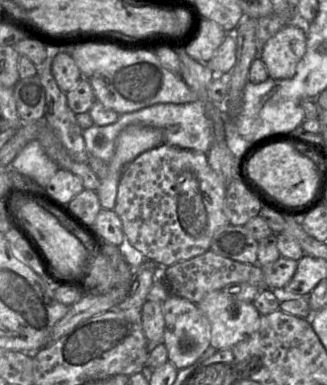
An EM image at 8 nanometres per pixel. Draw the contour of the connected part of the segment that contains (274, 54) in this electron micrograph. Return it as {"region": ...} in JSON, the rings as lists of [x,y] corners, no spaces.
{"region":[[[287,24],[271,37],[260,49],[269,77],[273,79],[292,78],[305,54],[307,36],[295,24]]]}

